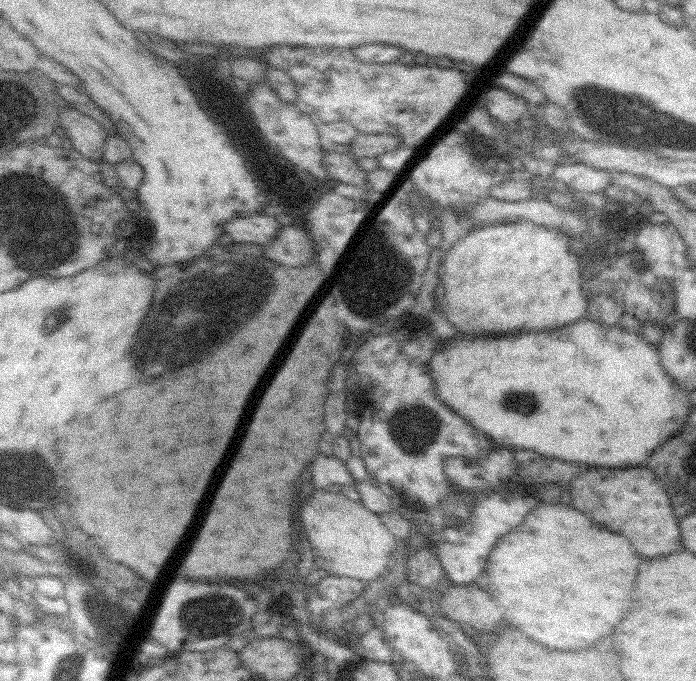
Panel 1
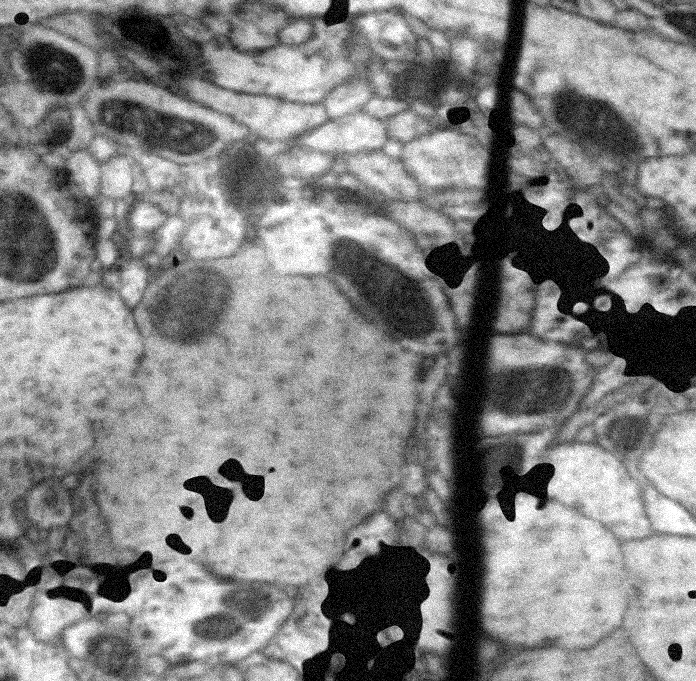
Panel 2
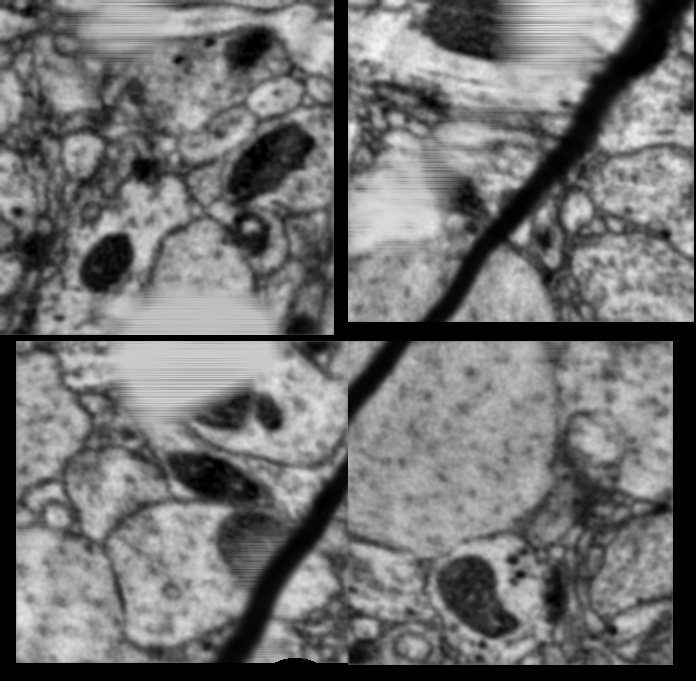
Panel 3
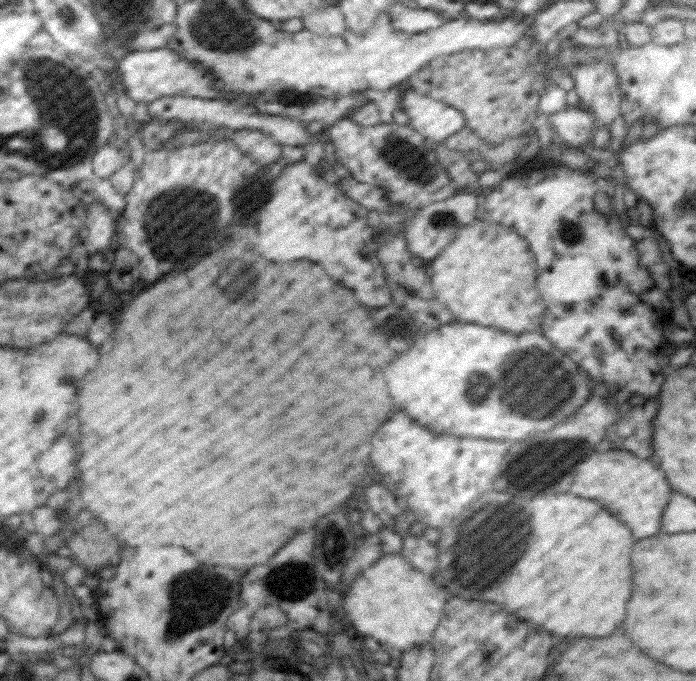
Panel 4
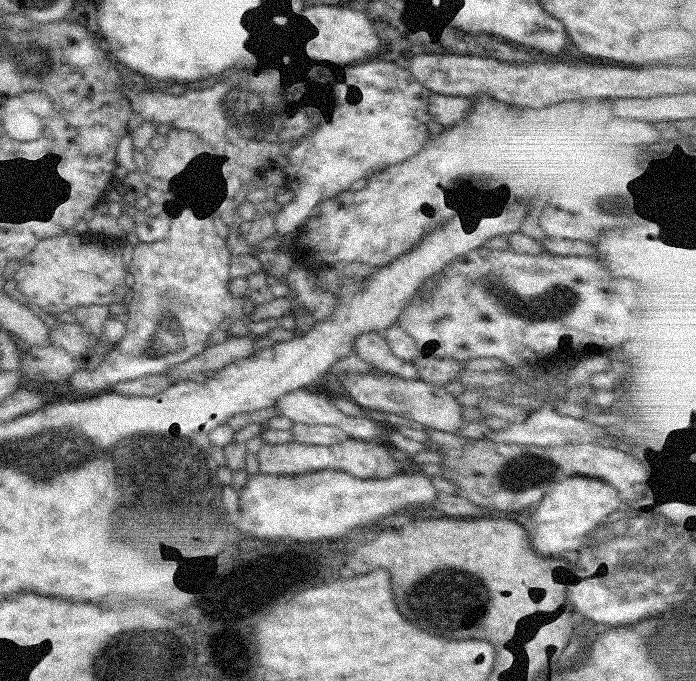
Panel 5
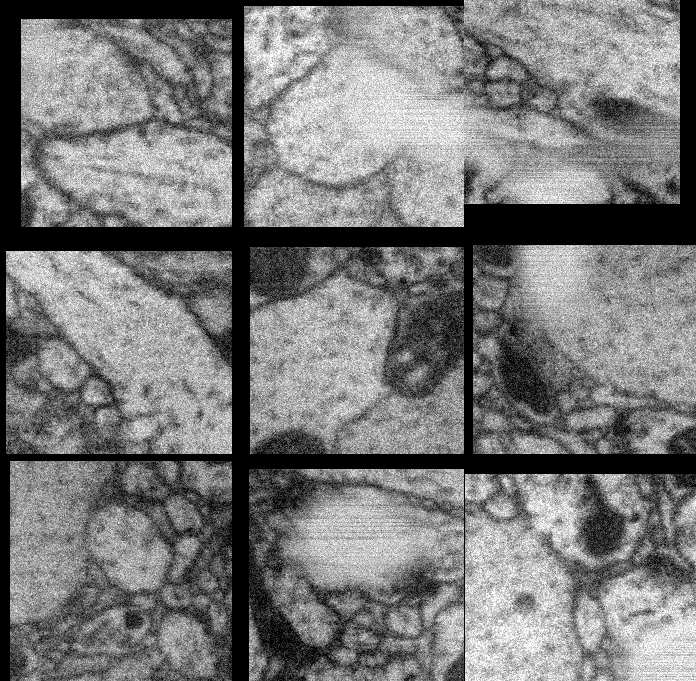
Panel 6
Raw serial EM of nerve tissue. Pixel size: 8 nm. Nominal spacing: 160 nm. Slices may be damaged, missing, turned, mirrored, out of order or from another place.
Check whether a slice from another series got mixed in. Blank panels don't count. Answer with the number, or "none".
5

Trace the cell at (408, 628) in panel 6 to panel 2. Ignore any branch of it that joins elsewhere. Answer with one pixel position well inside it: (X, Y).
(347, 136)

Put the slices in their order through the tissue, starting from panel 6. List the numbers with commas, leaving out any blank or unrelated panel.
6, 1, 2, 4, 3

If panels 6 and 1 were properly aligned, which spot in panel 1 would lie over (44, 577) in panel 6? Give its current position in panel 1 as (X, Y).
(252, 540)

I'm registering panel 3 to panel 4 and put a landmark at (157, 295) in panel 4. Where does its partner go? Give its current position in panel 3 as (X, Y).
(511, 255)

